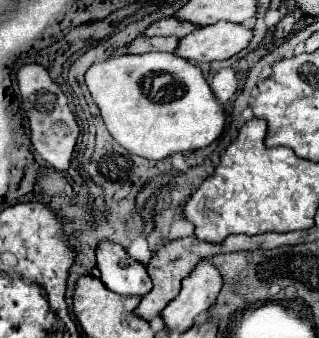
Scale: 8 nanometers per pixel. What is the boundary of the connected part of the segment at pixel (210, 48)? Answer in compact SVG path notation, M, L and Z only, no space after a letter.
M217 22L213 26L197 28L197 32L181 38L175 54L191 62L225 60L247 48L249 40L251 28L231 22Z

